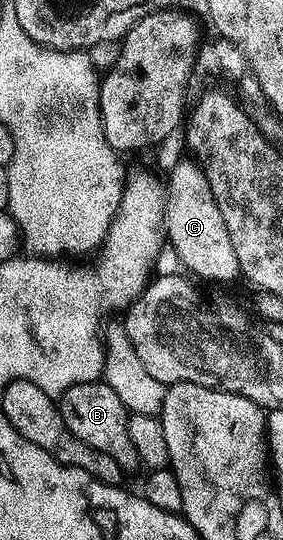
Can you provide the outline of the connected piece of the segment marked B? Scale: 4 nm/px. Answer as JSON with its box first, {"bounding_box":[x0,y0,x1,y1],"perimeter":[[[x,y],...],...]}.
{"bounding_box":[59,380,138,471],"perimeter":[[[104,380],[88,381],[71,387],[61,394],[59,408],[63,415],[63,423],[67,423],[75,439],[95,447],[95,451],[111,455],[111,459],[115,459],[115,463],[119,463],[119,467],[123,470],[132,471],[133,468],[138,468],[135,447],[131,444],[131,435],[127,435],[130,412]]]}

